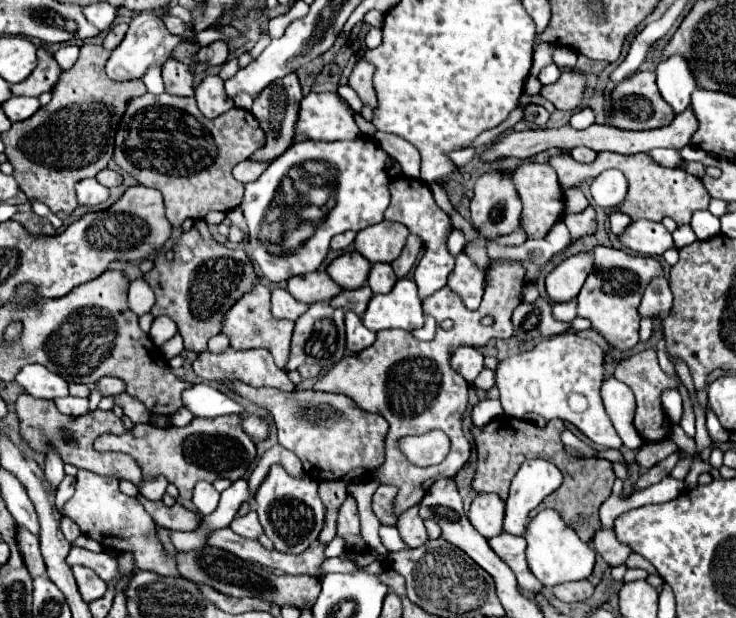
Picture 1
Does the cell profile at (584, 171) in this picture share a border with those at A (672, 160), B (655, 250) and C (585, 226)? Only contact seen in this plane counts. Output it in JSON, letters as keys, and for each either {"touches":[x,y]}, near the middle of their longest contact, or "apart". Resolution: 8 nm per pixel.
{"A":{"touches":[660,163]},"B":{"touches":[647,219]},"C":"apart"}

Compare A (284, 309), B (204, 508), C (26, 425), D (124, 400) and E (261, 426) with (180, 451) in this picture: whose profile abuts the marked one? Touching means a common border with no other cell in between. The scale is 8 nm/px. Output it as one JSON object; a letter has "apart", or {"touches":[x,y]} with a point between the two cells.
{"A":"apart","B":{"touches":[196,483]},"C":{"touches":[118,451]},"D":{"touches":[142,423]},"E":{"touches":[246,432]}}

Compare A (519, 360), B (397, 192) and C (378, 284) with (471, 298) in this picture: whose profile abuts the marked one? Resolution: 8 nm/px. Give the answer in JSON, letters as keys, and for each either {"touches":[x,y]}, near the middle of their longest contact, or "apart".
{"A":"apart","B":{"touches":[451,270]},"C":"apart"}

